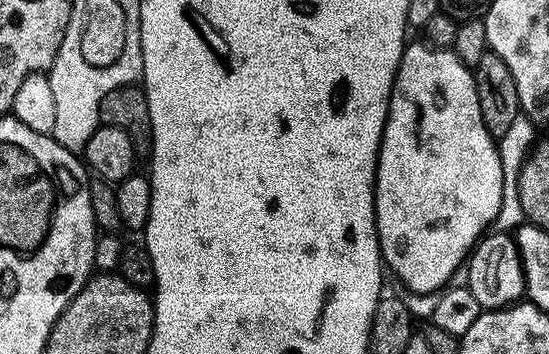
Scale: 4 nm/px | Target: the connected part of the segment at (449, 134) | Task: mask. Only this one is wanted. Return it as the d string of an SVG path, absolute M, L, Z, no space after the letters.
M408 44L403 51L401 67L395 80L395 90L391 96L391 110L387 116L387 126L383 132L383 145L379 149L379 170L375 172L375 222L379 228L379 250L388 270L397 273L400 279L415 295L434 295L442 292L452 284L451 276L464 268L473 250L483 240L485 234L494 226L501 214L502 196L505 195L505 175L502 174L502 160L499 157L499 146L496 138L485 127L485 119L481 119L481 99L477 95L477 83L472 70L454 51L446 48L432 48L430 44Z

